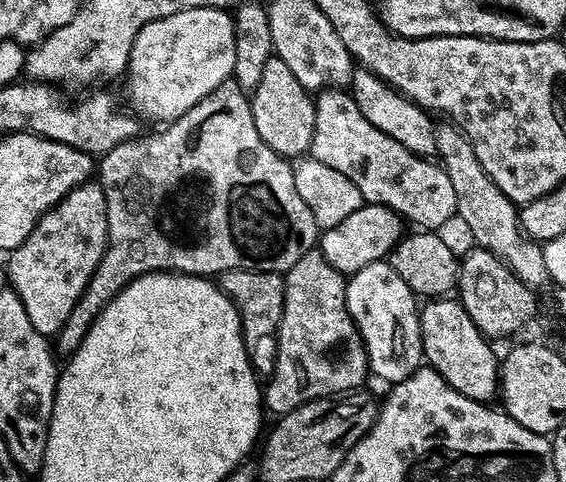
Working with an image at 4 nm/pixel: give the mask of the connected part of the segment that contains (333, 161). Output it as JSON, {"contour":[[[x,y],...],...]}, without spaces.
{"contour":[[[339,87],[318,90],[314,94],[316,118],[313,124],[313,137],[309,150],[310,156],[316,157],[321,163],[341,171],[345,179],[353,179],[357,183],[357,191],[361,191],[364,202],[369,205],[389,207],[404,222],[418,227],[420,230],[438,231],[450,216],[456,214],[456,196],[453,193],[452,182],[441,164],[426,157],[419,157],[409,147],[401,147],[397,139],[389,139],[385,131],[377,131],[361,111],[357,111],[357,103],[350,92]]]}

